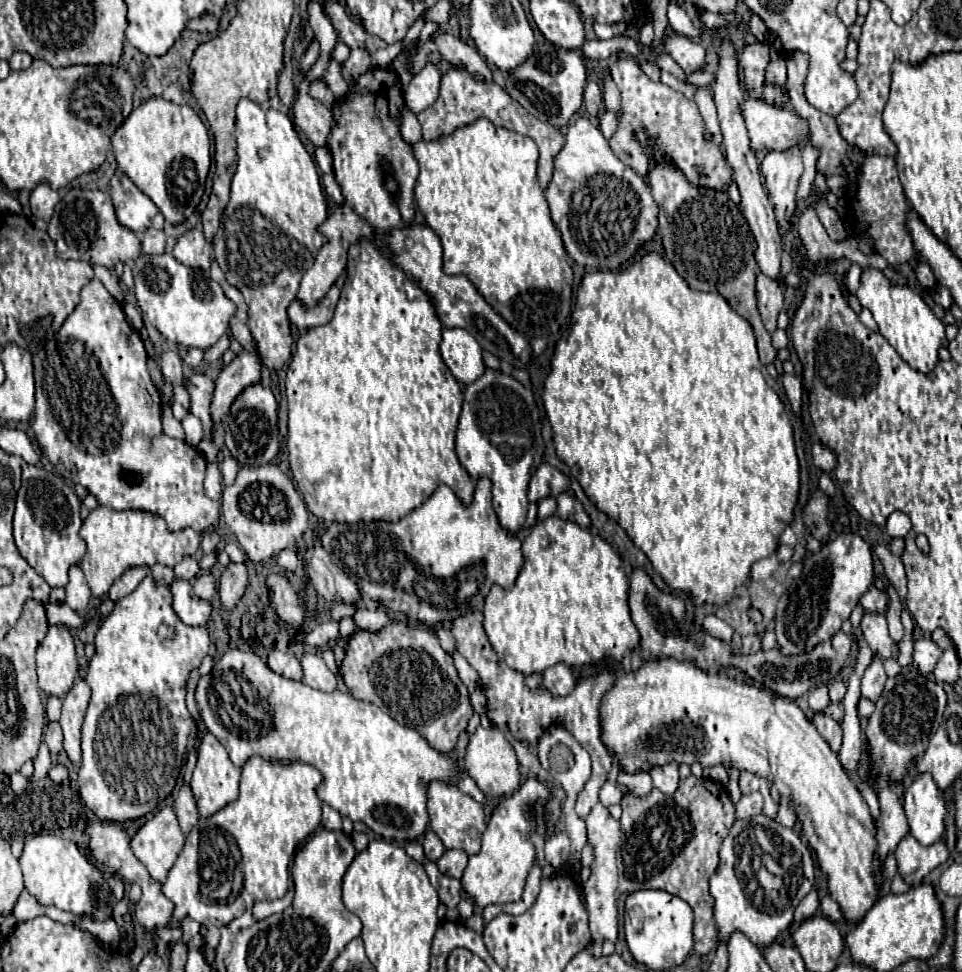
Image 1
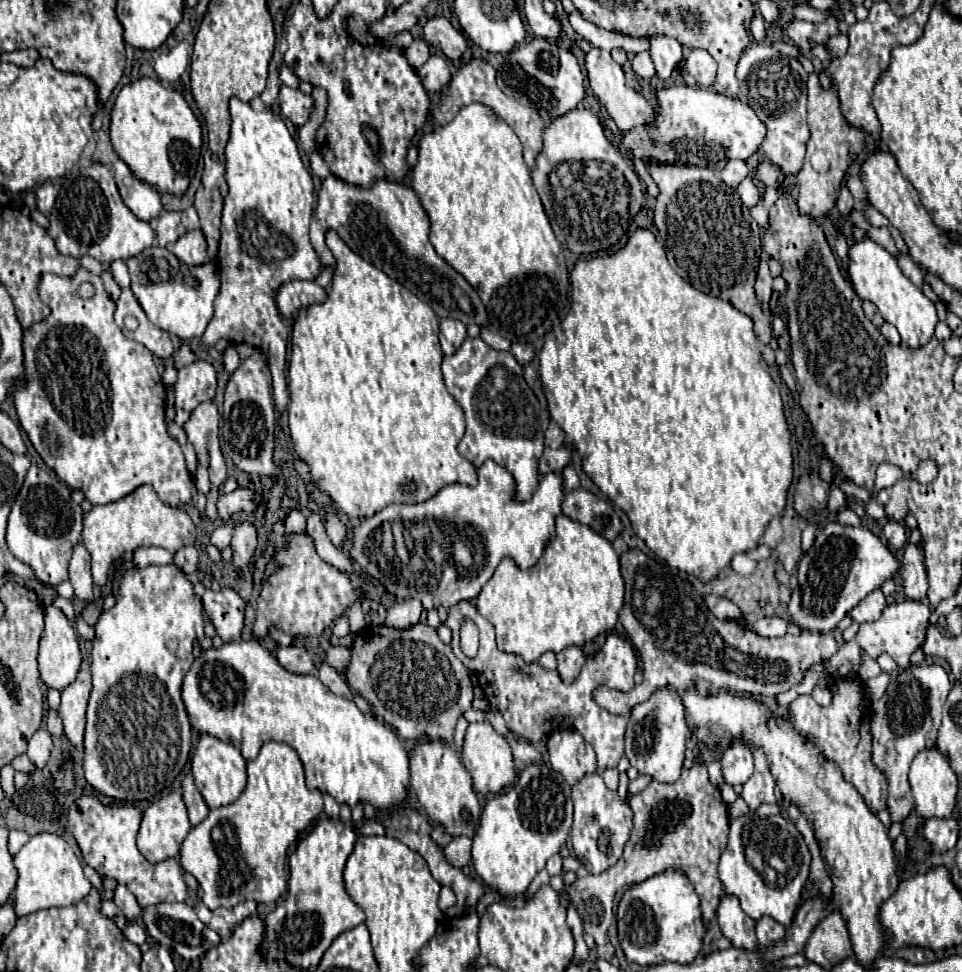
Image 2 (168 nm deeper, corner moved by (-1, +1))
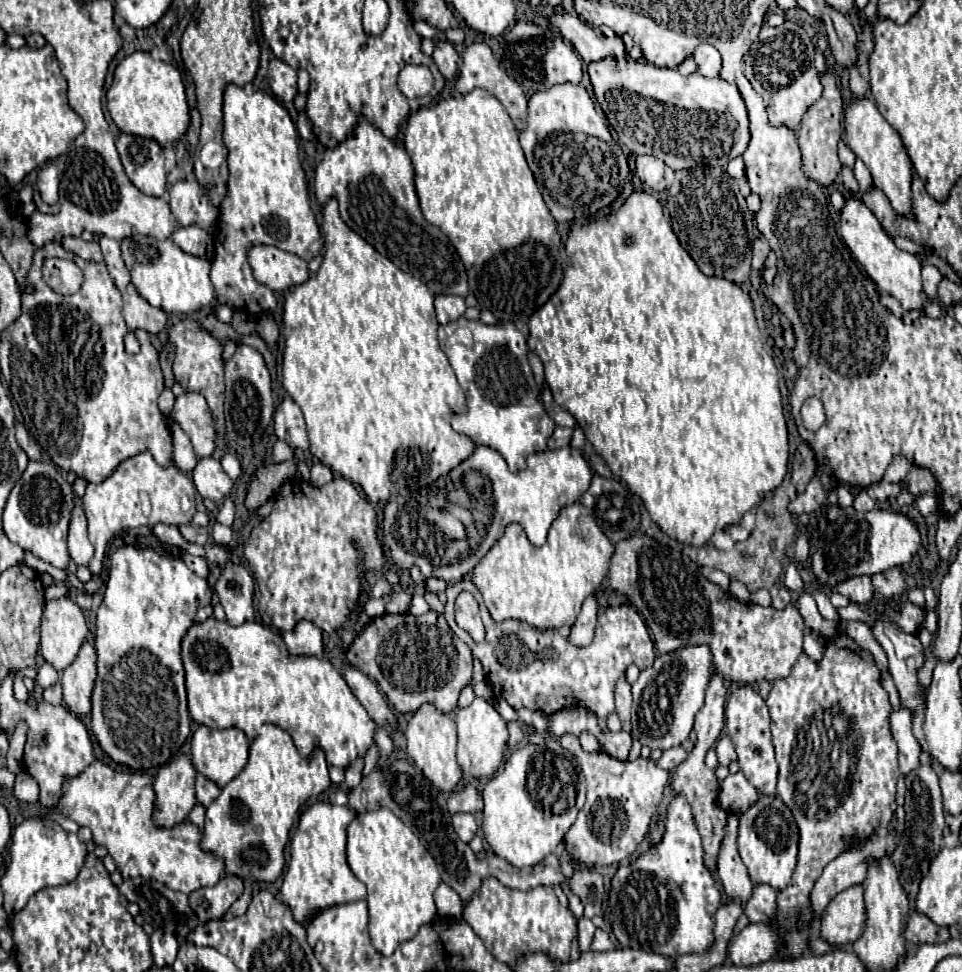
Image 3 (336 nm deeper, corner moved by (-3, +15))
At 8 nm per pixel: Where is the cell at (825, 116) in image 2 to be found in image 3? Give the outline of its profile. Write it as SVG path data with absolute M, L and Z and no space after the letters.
M826 73L820 77L824 93L822 97L810 105L810 109L804 113L802 117L802 125L798 125L798 145L802 151L802 159L804 159L804 173L814 179L816 183L820 183L822 187L828 187L836 181L838 173L840 173L840 159L838 159L838 141L842 135L842 115L844 115L844 105L842 105L842 97L836 85L836 79L832 73Z

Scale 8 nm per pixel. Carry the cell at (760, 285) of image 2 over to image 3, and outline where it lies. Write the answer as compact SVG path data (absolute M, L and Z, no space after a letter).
M756 237L754 245L752 245L752 269L762 269L768 253L770 253L768 241L762 237Z

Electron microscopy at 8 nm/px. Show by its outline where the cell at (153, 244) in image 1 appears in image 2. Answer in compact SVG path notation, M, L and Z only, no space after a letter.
M162 213L156 219L156 241L160 247L172 247L176 243L176 239L180 235L186 233L182 221L180 221L182 213Z

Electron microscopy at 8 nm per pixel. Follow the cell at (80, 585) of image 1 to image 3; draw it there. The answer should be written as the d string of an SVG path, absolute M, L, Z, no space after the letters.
M74 495L74 509L72 509L72 519L68 529L68 553L78 565L88 565L88 561L94 555L94 547L88 541L86 515L78 495Z

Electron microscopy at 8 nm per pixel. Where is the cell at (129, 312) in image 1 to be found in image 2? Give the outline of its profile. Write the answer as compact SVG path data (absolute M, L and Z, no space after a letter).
M130 287L122 289L118 309L116 309L116 323L118 323L118 327L122 329L122 333L126 337L130 337L130 331L132 331L132 339L142 343L152 355L164 357L164 359L170 359L174 355L170 335L166 331L158 329L144 315L144 309L140 307L140 303L134 297Z

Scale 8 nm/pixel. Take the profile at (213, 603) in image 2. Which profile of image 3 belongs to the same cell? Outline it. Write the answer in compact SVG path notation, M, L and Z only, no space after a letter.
M226 563L216 581L216 593L230 625L242 625L248 617L254 619L254 579L242 565Z

